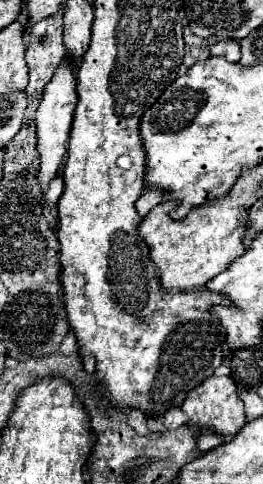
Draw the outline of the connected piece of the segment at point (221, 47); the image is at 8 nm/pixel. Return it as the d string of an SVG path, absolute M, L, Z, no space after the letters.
M229 40L229 42L219 42L215 46L211 46L211 56L223 56L229 62L239 62L241 52L239 52L239 44Z

